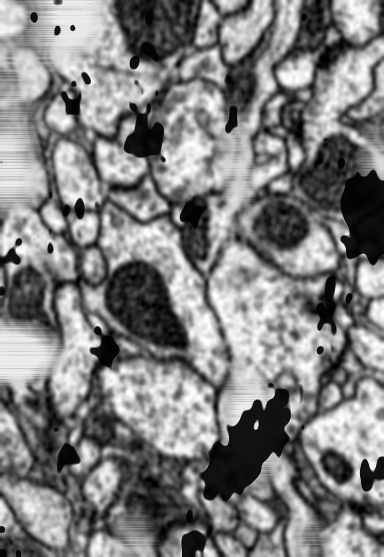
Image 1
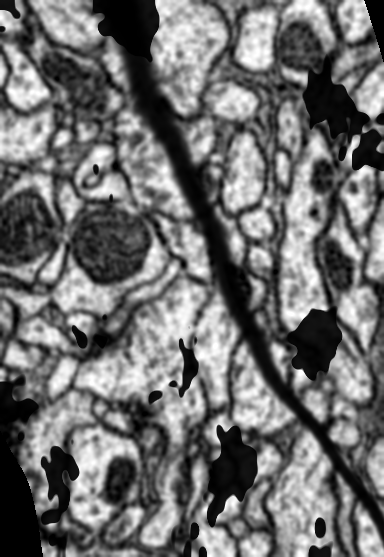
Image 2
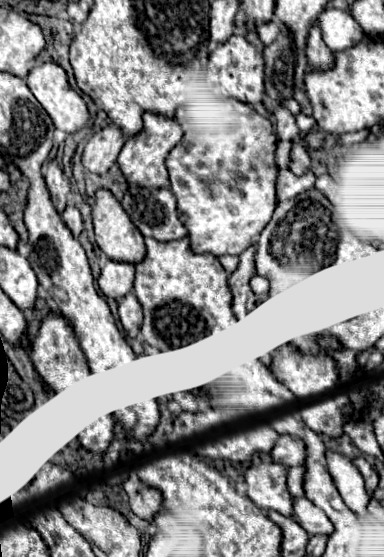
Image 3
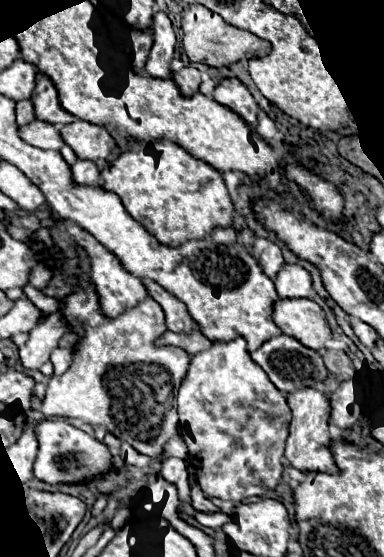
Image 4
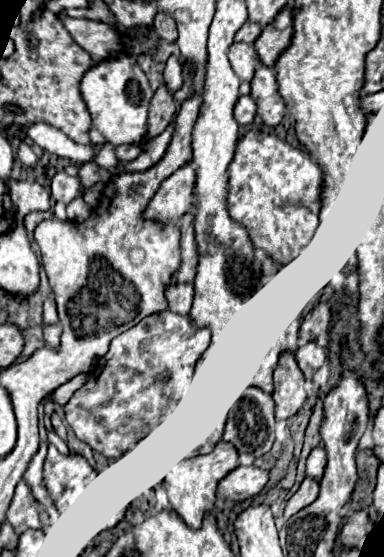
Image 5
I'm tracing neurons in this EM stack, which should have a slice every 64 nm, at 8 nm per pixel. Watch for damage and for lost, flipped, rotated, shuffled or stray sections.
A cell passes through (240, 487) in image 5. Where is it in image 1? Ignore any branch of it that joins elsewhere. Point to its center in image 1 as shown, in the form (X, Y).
(60, 115)

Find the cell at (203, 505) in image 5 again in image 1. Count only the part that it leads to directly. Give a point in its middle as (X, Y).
(122, 163)

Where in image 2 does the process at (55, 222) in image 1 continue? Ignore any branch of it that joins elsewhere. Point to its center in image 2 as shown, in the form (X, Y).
(283, 170)

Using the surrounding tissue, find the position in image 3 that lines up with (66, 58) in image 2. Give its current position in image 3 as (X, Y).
(274, 46)

